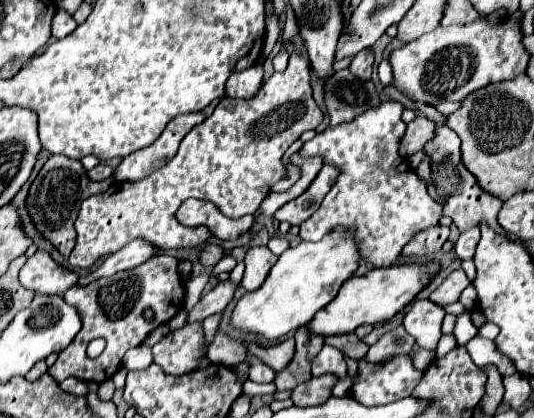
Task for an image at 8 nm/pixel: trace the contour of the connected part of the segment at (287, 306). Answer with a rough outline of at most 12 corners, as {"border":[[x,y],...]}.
{"border":[[354,227],[280,255],[232,325],[266,339],[310,323],[356,273]]}

